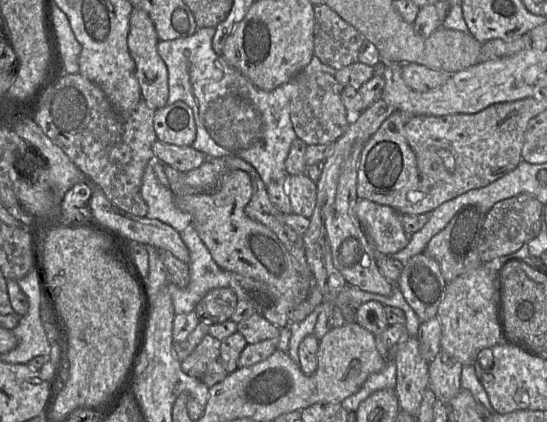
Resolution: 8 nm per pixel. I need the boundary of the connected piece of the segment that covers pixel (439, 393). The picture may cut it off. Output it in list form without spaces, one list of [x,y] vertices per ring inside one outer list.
[[[441,349],[429,363],[429,386],[438,400],[450,401],[462,389],[460,376],[463,365]]]

